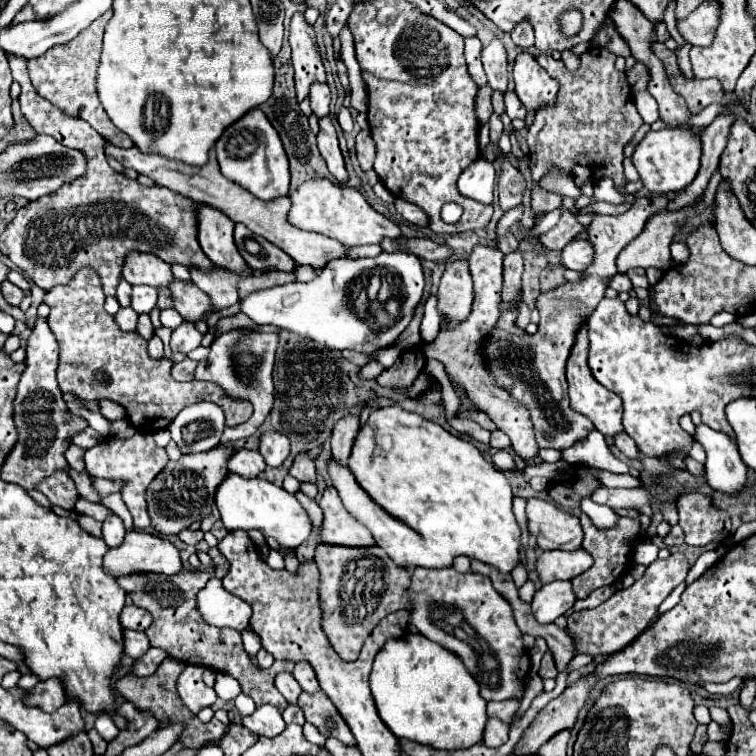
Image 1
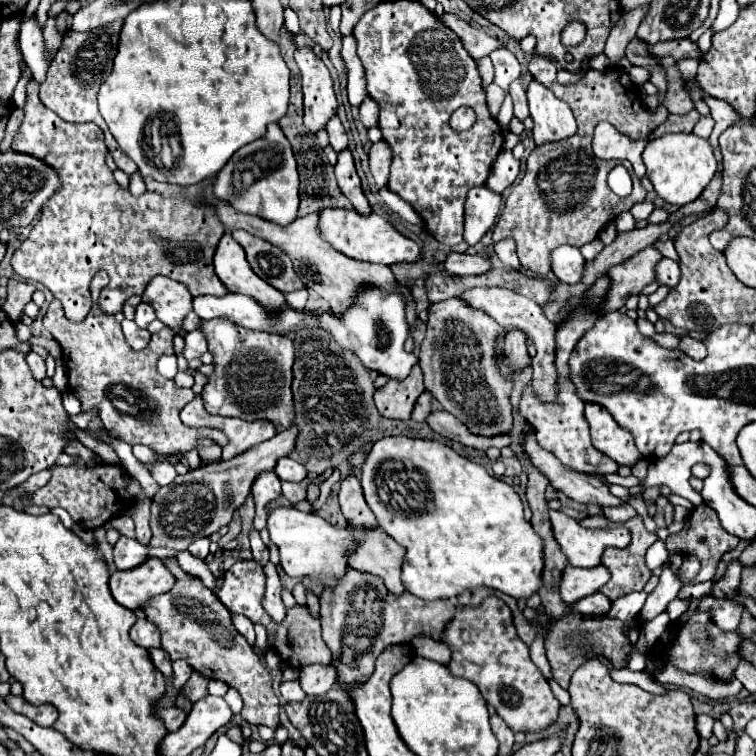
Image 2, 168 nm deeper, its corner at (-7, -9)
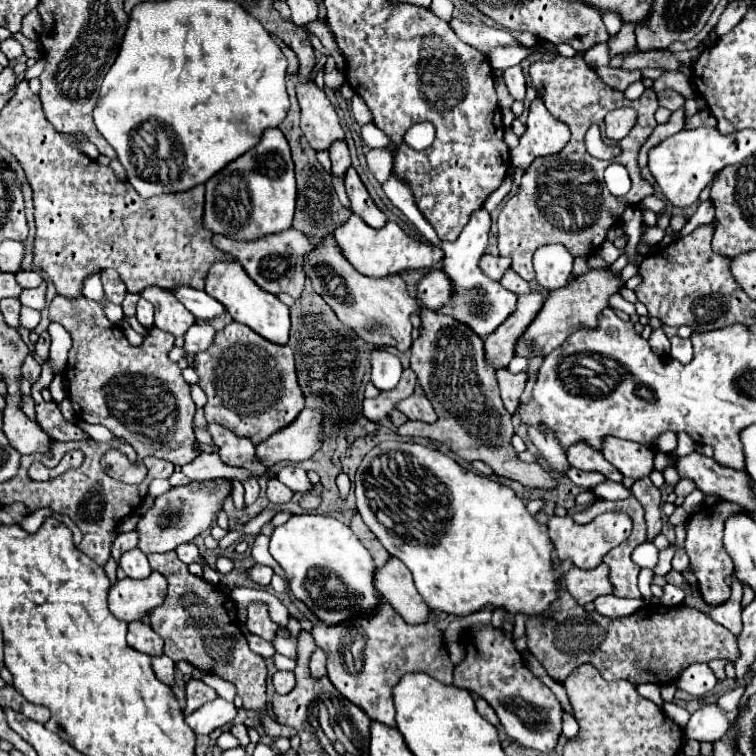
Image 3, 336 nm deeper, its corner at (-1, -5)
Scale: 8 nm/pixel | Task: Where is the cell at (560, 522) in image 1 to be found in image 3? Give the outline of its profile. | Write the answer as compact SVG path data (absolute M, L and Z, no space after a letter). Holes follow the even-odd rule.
M604 513L586 525L578 525L570 515L566 515L566 517L552 515L548 519L548 535L550 535L552 543L556 545L558 557L562 561L564 559L572 561L580 569L598 567L602 563L602 555L606 555L606 551L610 551L612 547L620 545L630 533L632 533L632 521L624 513Z

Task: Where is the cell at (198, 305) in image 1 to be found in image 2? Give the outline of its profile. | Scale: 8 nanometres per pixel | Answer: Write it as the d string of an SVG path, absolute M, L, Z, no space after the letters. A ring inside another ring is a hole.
M228 319L202 321L202 331L208 339L208 351L212 353L214 371L208 375L202 399L204 407L212 415L240 417L246 421L266 419L272 421L276 431L284 431L292 425L292 365L294 343L286 335L252 331L230 323Z

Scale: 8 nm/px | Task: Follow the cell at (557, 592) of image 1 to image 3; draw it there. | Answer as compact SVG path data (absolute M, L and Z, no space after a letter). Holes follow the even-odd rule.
M600 595L594 601L594 607L600 615L606 617L624 617L624 615L632 615L634 611L638 611L644 605L642 599L620 599L616 595Z

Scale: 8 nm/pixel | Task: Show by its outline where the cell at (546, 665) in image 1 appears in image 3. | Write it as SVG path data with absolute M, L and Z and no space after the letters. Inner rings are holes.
M558 583L558 597L552 603L552 615L550 617L530 617L526 621L526 637L528 637L528 649L538 657L538 661L546 667L548 675L556 681L564 681L570 671L582 663L592 663L598 667L600 675L604 679L628 679L634 685L640 683L656 683L664 685L670 681L676 681L678 675L692 663L712 661L712 659L730 659L734 661L738 657L738 643L736 637L720 623L716 623L708 613L704 613L698 607L688 605L644 605L640 611L628 615L628 617L604 617L594 611L594 621L590 613L586 613L584 607L580 607L570 593L564 589L564 583Z

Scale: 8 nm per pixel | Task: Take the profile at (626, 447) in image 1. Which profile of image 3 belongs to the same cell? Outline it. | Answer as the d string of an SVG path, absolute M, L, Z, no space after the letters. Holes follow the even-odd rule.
M650 477L638 479L632 485L632 493L634 497L642 503L644 511L646 511L646 525L648 525L648 541L654 539L654 535L660 531L662 521L660 521L660 489L654 487L654 483L650 481Z

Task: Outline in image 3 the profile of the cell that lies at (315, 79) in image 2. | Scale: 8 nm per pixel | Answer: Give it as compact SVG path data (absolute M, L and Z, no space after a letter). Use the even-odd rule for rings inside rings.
M312 79L298 83L296 95L300 103L300 127L312 149L328 149L334 139L344 139L334 105Z

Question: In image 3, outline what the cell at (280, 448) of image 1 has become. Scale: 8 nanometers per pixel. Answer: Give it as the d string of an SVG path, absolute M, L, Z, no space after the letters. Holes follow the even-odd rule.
M284 465L284 467L280 467L276 477L286 487L290 487L292 491L308 491L312 487L312 483L306 477L306 471L302 467L298 467L298 465Z

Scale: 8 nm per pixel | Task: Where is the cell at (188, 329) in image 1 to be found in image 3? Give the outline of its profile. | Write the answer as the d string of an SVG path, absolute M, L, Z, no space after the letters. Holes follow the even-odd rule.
M194 323L184 335L184 353L196 355L204 351L212 343L214 333L216 333L214 327L210 327L208 323Z

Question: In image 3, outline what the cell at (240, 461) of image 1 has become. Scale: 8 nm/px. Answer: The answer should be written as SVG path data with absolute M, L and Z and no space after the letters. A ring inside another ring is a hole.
M272 477L272 479L268 479L266 495L268 495L268 499L270 499L274 505L282 505L282 503L290 501L292 491L290 491L284 483L280 483L276 477Z

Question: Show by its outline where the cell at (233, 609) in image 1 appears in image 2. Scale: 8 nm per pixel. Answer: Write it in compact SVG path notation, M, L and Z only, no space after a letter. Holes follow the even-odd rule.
M232 615L232 623L238 629L238 633L250 643L256 655L262 655L262 651L256 647L256 637L254 637L254 623L246 615Z

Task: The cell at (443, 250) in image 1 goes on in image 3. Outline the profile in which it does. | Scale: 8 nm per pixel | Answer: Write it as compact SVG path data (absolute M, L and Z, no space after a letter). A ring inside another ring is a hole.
M482 255L480 263L478 263L480 271L484 275L488 275L490 279L494 279L494 281L500 281L500 277L506 271L508 265L510 265L510 259L506 259L506 257L494 257L494 255Z

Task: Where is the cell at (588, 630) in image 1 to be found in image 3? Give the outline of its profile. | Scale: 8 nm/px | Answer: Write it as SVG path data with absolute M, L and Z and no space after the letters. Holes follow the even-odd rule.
M684 523L682 525L678 525L676 527L676 535L678 535L678 539L676 539L676 555L674 555L674 559L672 559L672 567L676 569L676 571L684 571L686 567L688 567L688 555L684 553L684 549L682 549L682 543L684 543Z

